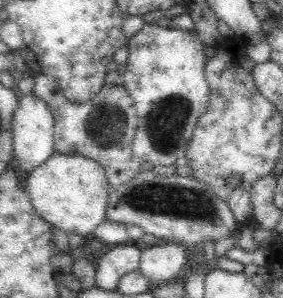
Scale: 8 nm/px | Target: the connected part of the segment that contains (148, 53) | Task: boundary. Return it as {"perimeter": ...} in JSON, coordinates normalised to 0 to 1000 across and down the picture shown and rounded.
{"perimeter":[[[544,74],[512,77],[484,114],[452,128],[449,221],[424,279],[449,299],[481,356],[488,426],[466,500],[498,544],[519,540],[551,560],[597,557],[615,554],[625,530],[657,523],[661,493],[703,396],[742,349],[746,299],[721,252],[721,215],[731,195],[721,158],[724,148],[703,128],[689,131],[689,107],[615,91],[562,91]]]}

